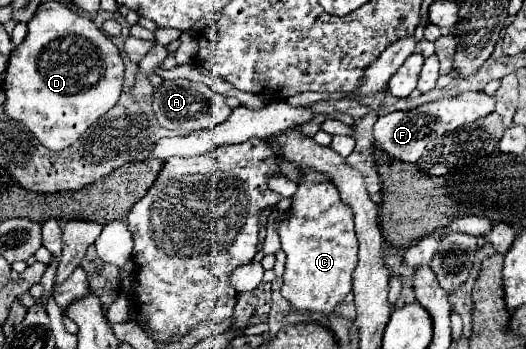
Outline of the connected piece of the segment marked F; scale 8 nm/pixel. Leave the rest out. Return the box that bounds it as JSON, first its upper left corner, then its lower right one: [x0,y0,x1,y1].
[374,91,496,163]

